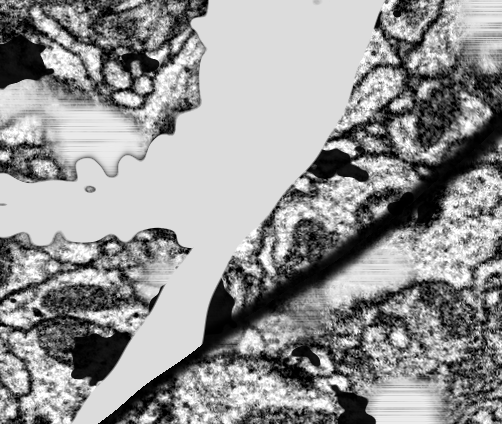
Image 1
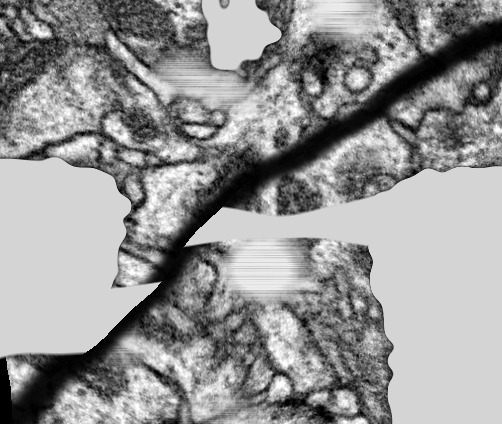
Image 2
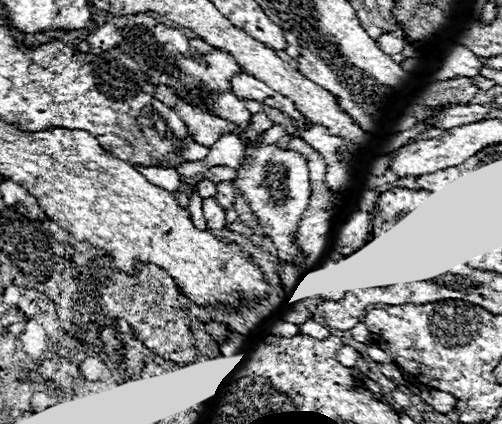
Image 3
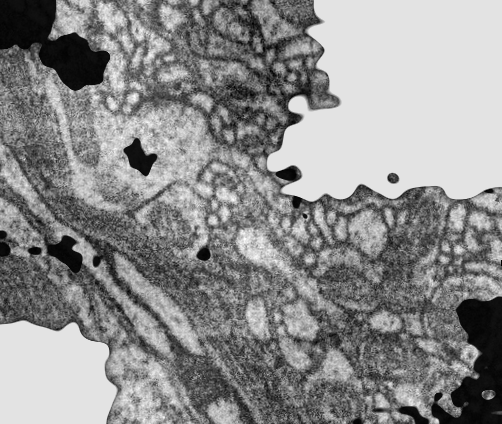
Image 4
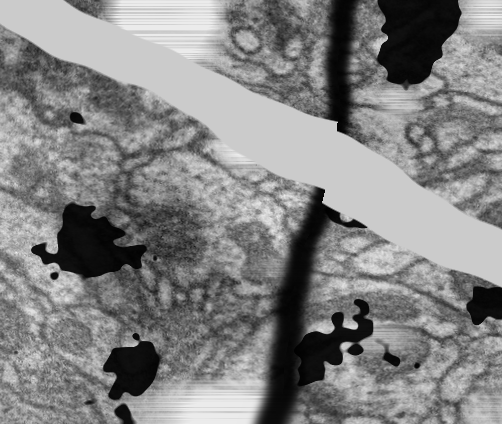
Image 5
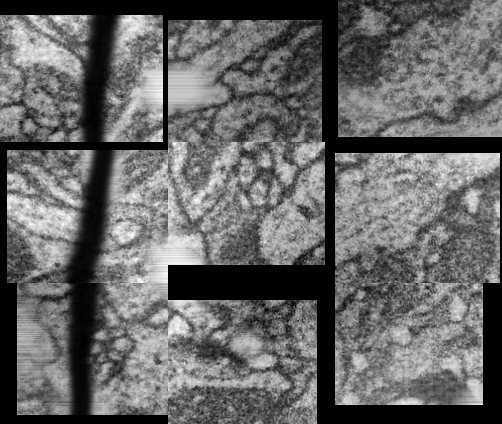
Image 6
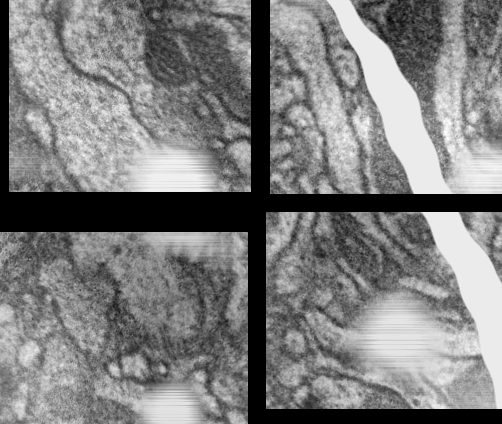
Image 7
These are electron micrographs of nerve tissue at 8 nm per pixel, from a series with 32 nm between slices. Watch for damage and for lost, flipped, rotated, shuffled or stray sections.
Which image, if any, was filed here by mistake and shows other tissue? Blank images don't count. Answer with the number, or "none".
4

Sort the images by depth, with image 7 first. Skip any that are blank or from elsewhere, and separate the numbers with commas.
7, 3, 6, 1, 2, 5

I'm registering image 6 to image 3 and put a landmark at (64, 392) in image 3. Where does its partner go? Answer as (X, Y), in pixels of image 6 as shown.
(429, 352)

